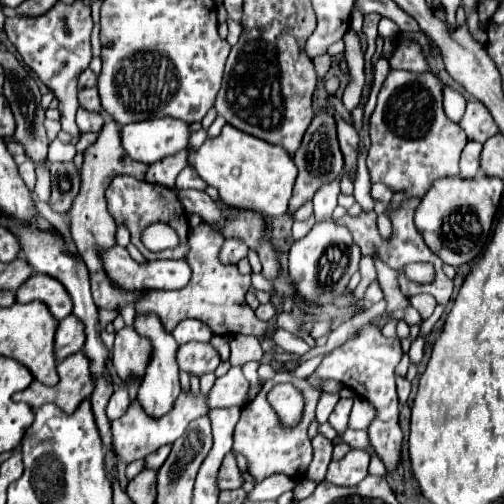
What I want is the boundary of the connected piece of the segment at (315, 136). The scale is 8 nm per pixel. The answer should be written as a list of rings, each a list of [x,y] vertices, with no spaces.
[[[332,111],[316,113],[316,117],[312,119],[312,123],[310,123],[310,127],[308,127],[304,139],[302,139],[300,149],[294,155],[294,163],[298,167],[298,177],[296,177],[294,193],[290,197],[290,211],[286,213],[290,217],[294,217],[298,207],[302,207],[306,201],[310,201],[314,197],[314,191],[318,191],[318,187],[324,187],[326,183],[332,183],[344,171],[344,157],[342,157],[342,151],[338,147],[336,125],[334,125]]]

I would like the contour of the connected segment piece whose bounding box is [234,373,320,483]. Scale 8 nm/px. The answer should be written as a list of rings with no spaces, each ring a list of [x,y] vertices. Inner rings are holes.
[[[278,373],[274,379],[264,383],[262,391],[258,393],[258,397],[254,401],[250,401],[250,403],[246,403],[246,407],[242,407],[242,417],[234,429],[234,451],[240,451],[248,459],[248,473],[254,477],[256,483],[260,483],[262,479],[276,475],[276,473],[284,473],[292,479],[302,479],[306,475],[308,465],[312,461],[312,445],[310,445],[310,437],[308,437],[308,425],[314,419],[314,409],[316,409],[318,397],[320,397],[320,391],[312,389],[306,383],[306,379],[296,379],[290,375]],[[280,383],[292,383],[296,389],[300,389],[300,393],[304,397],[304,411],[302,411],[298,425],[282,425],[276,411],[272,409],[272,405],[266,399],[270,389]]]

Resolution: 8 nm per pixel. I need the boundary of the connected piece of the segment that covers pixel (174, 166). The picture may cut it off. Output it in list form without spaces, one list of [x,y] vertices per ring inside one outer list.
[[[186,149],[178,151],[178,155],[168,155],[166,159],[158,159],[158,163],[150,163],[144,181],[158,183],[164,187],[174,187],[174,181],[184,167],[186,167]]]

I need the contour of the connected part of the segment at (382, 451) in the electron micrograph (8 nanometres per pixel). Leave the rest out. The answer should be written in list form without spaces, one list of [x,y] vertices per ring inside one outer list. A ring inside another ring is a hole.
[[[366,325],[362,331],[350,337],[342,347],[332,351],[318,365],[318,369],[308,377],[308,383],[318,389],[322,389],[322,381],[326,379],[340,381],[376,407],[378,415],[370,423],[368,435],[378,457],[384,461],[388,469],[394,469],[394,465],[398,463],[400,443],[402,443],[402,429],[398,425],[400,403],[398,403],[398,393],[396,393],[396,383],[394,383],[394,369],[400,363],[400,357],[402,357],[402,347],[398,339],[386,339],[378,329],[372,329],[370,325]]]

